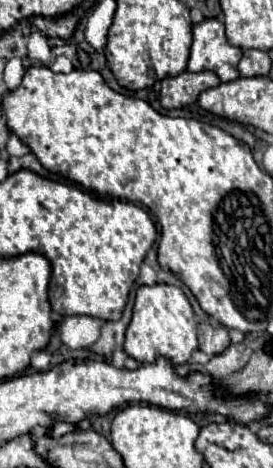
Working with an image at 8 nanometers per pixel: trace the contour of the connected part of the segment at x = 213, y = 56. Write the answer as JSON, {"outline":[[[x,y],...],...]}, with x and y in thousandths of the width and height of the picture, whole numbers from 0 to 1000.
{"outline":[[[747,41],[711,53],[711,88],[689,126],[689,152],[784,152],[806,173],[857,173],[886,105],[835,92],[821,53],[799,41]]]}

